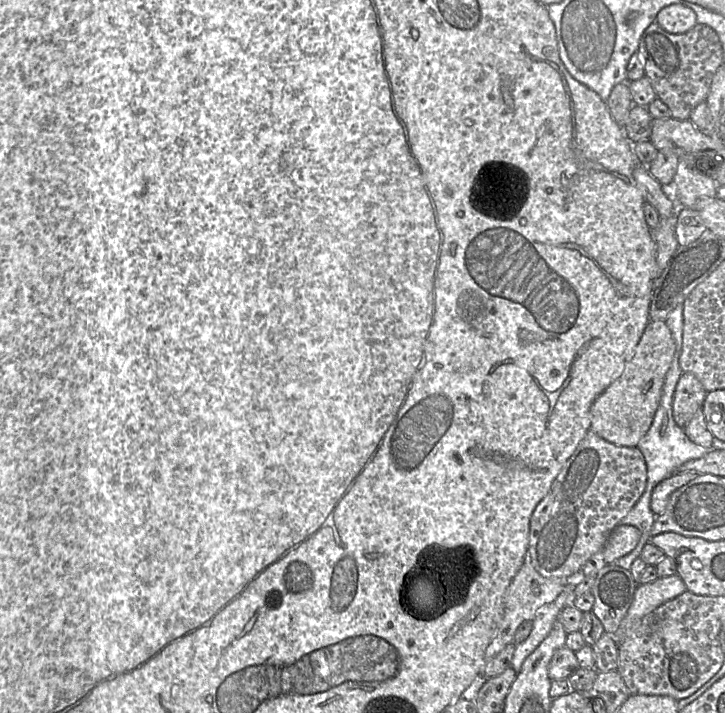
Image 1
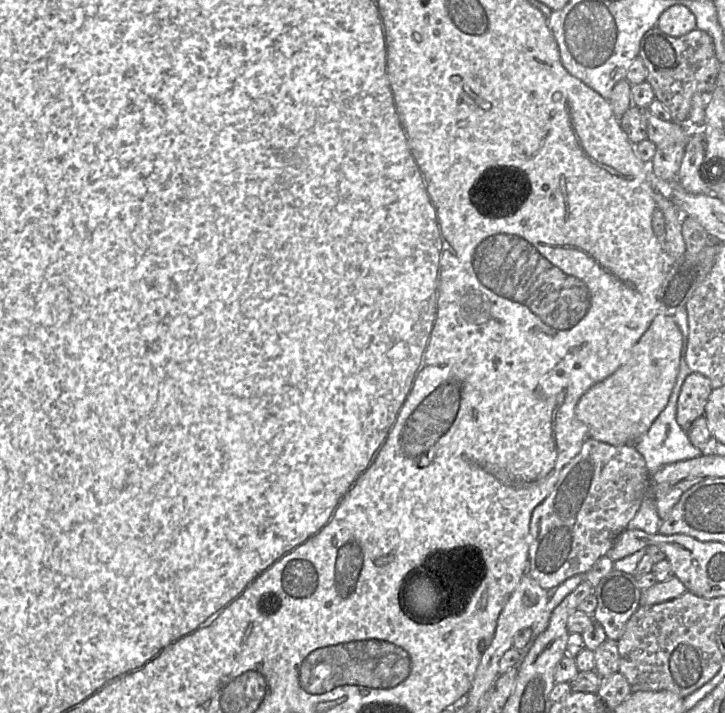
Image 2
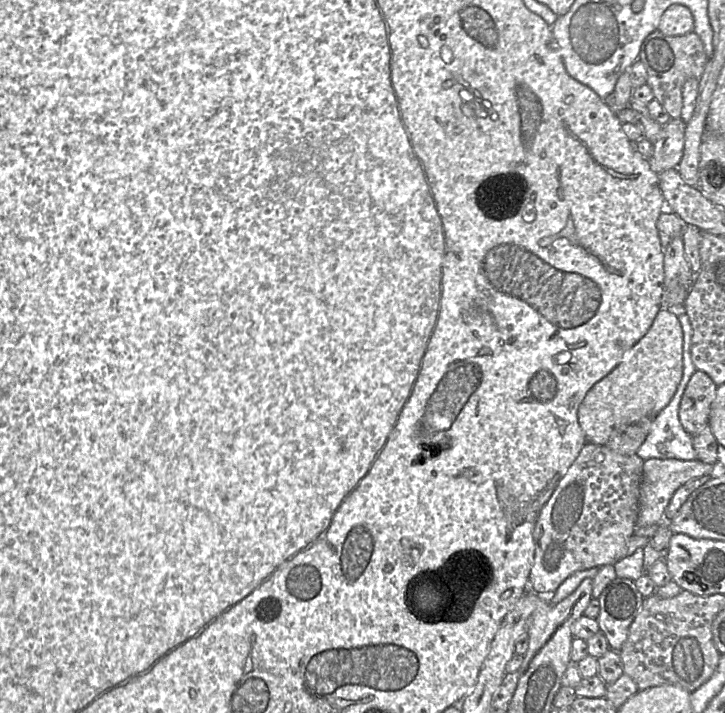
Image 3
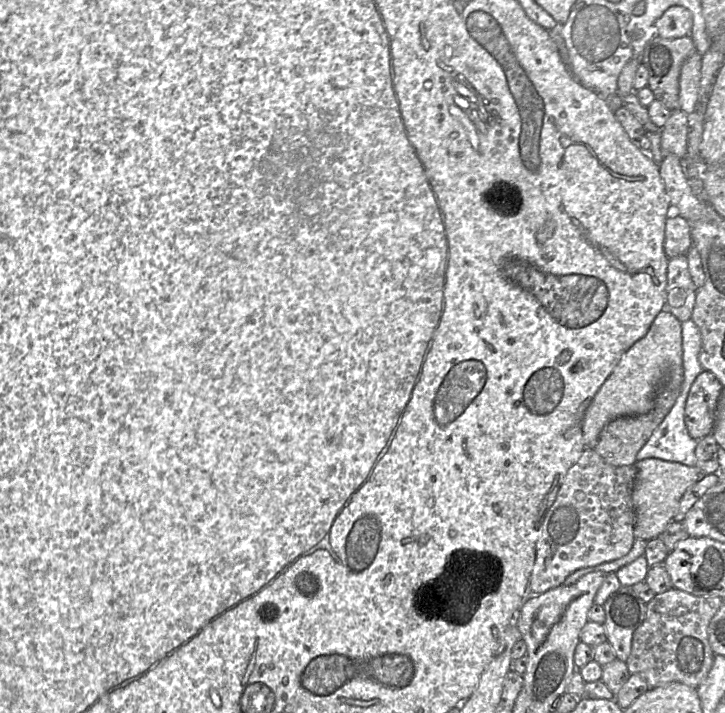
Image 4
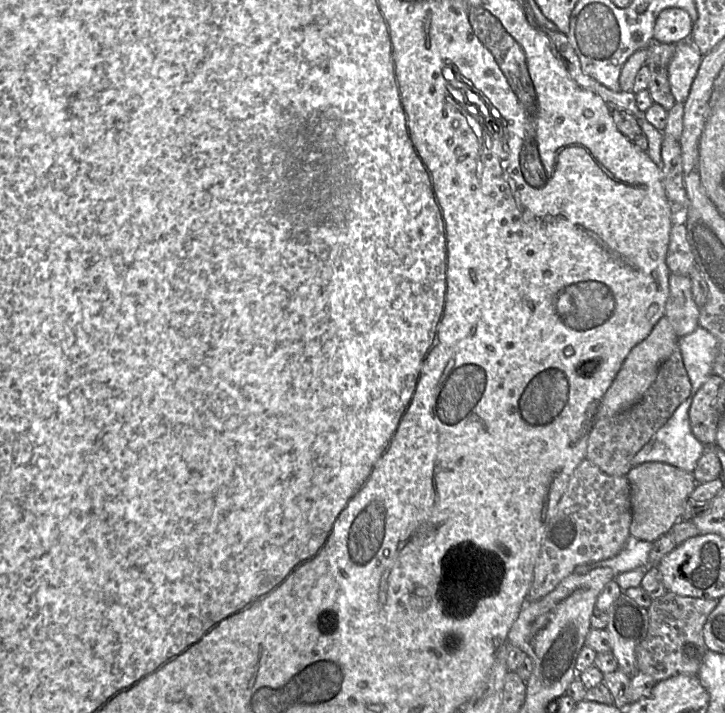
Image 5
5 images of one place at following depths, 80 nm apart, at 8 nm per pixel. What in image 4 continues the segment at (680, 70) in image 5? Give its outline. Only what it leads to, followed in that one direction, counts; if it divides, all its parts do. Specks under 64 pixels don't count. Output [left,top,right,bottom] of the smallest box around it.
[679,52,702,116]

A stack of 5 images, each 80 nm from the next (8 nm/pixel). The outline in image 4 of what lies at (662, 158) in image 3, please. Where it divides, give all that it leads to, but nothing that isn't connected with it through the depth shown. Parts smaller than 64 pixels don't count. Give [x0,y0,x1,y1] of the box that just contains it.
[660,109,689,160]

